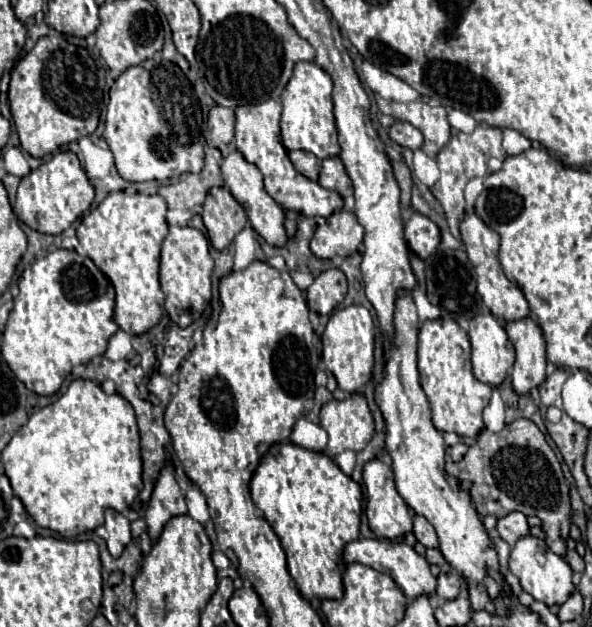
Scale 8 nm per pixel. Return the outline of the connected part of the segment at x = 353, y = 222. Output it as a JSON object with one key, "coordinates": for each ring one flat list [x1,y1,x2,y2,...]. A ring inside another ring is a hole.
{"coordinates":[[338,210,318,226,310,242,310,248,318,258,334,258,334,256,344,258,358,250,362,238,364,228,358,224,356,216,352,212]]}

